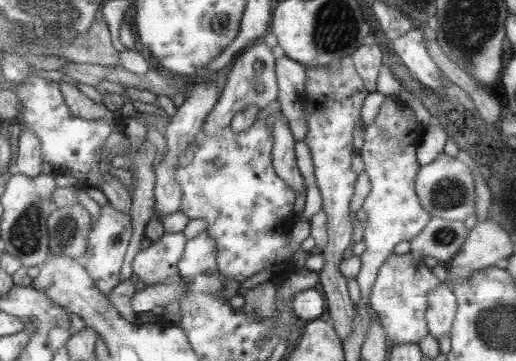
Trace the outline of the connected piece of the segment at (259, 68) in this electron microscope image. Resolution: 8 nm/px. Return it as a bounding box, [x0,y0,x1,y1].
[204,38,279,136]

